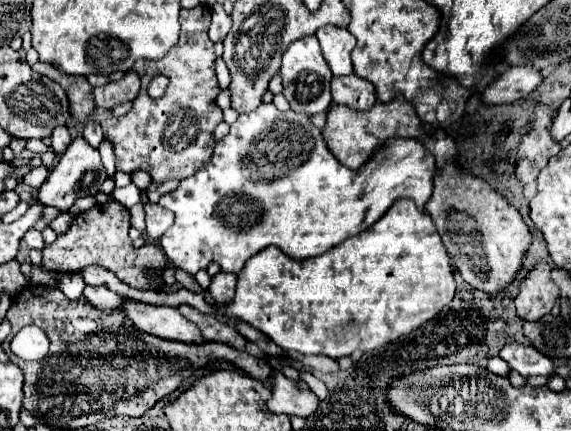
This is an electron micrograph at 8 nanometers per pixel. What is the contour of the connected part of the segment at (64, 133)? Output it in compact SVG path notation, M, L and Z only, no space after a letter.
M58 126L52 134L52 148L58 152L58 154L64 154L64 150L68 148L68 144L72 142L72 136L70 136L70 130L66 126Z

